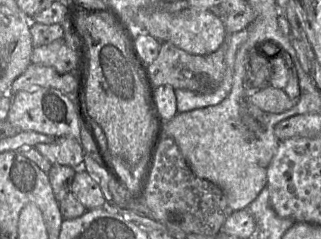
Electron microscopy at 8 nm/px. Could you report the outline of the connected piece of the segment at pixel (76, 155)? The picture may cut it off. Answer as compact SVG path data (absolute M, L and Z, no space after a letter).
M58 137L51 143L39 143L34 147L52 165L58 164L74 169L82 167L84 150L81 144L72 137Z

